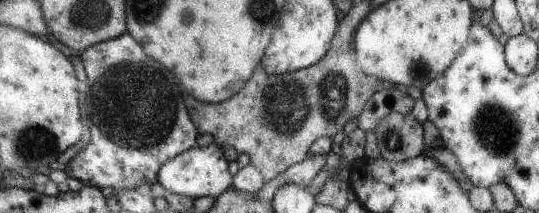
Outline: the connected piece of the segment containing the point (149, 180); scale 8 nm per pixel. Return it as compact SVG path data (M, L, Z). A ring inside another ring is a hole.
M128 33L89 46L79 56L87 75L86 87L89 89L87 97L97 99L91 103L93 109L95 107L99 109L95 115L99 117L101 123L97 123L97 128L91 128L91 140L69 161L63 171L68 177L74 177L90 187L101 190L114 188L133 191L142 183L147 185L157 183L160 167L179 153L195 147L199 135L197 125L184 102L185 91L183 87L179 87L179 79L165 67L155 63L151 57L147 57L144 48Z

